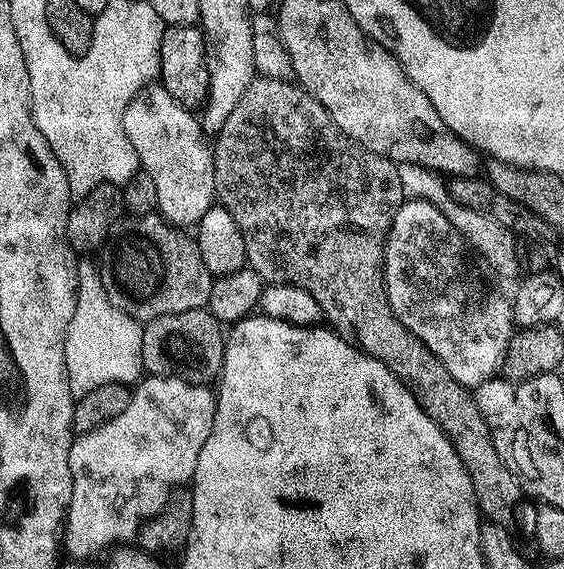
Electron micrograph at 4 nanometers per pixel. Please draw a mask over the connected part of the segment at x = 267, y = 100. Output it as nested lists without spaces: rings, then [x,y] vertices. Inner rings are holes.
[[[255,76],[248,84],[248,88],[244,92],[244,96],[240,96],[236,108],[232,108],[228,120],[224,120],[224,128],[220,128],[220,132],[213,139],[212,149],[214,152],[214,196],[217,205],[224,207],[232,215],[232,220],[236,220],[236,224],[240,228],[240,236],[244,236],[244,252],[249,269],[256,271],[262,277],[263,283],[292,284],[296,288],[304,288],[304,292],[308,292],[312,296],[312,300],[316,300],[316,304],[320,304],[322,317],[328,323],[329,329],[342,337],[348,345],[356,346],[368,356],[380,360],[380,364],[384,364],[384,368],[388,368],[388,372],[392,372],[392,376],[401,380],[408,388],[408,392],[412,392],[416,404],[420,404],[420,408],[424,408],[424,412],[428,412],[428,416],[440,428],[440,432],[444,432],[444,436],[450,441],[452,448],[456,448],[456,456],[460,456],[460,464],[464,464],[464,468],[472,480],[472,492],[478,501],[481,517],[493,522],[496,526],[509,527],[510,521],[514,518],[514,509],[517,508],[518,501],[524,498],[524,491],[521,482],[508,468],[508,464],[504,464],[500,452],[496,452],[496,448],[492,444],[492,432],[476,404],[473,393],[458,383],[452,376],[452,372],[448,372],[448,368],[444,368],[444,364],[440,364],[440,360],[436,360],[436,356],[432,356],[428,347],[416,336],[412,336],[412,332],[408,332],[408,328],[404,328],[404,324],[400,324],[400,320],[396,320],[396,316],[388,304],[385,272],[386,241],[390,235],[392,220],[396,220],[396,212],[402,207],[404,201],[402,174],[398,171],[401,170],[399,163],[353,142],[334,123],[332,116],[324,108],[324,104],[316,101],[310,93],[302,89],[301,85],[295,84],[293,81],[272,80],[261,76]]]

